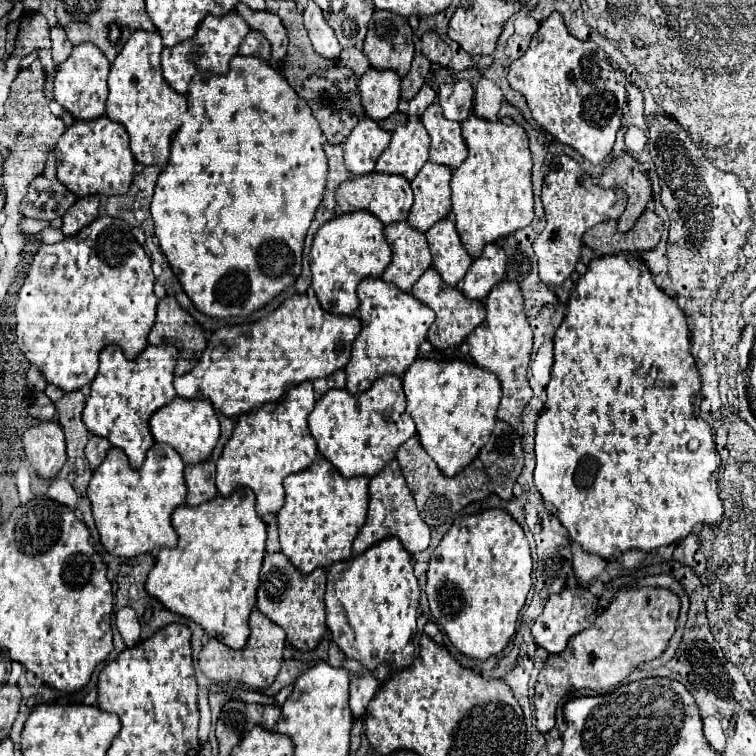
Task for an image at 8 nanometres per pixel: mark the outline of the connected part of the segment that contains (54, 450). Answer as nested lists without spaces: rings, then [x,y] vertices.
[[[45,420],[25,430],[23,448],[27,460],[41,478],[55,478],[67,460],[65,438],[59,422]]]

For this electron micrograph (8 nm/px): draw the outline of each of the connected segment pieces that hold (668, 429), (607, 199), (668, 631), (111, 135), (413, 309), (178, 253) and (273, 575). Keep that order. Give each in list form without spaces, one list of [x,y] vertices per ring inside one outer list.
[[[623,252],[595,258],[589,264],[587,274],[573,288],[571,298],[567,302],[567,314],[563,318],[563,324],[555,332],[555,364],[551,370],[551,382],[547,384],[547,402],[535,422],[535,486],[543,496],[545,508],[561,520],[561,524],[569,532],[569,538],[577,542],[585,552],[611,560],[617,556],[617,548],[621,552],[631,548],[651,552],[661,546],[685,540],[687,534],[693,532],[693,528],[719,526],[719,522],[723,520],[723,502],[719,498],[717,488],[719,462],[711,428],[699,416],[701,400],[701,378],[691,356],[689,328],[685,322],[685,314],[679,310],[677,302],[655,286],[649,268],[633,254]]]
[[[555,156],[551,162],[551,170],[543,182],[543,208],[547,226],[533,244],[533,250],[539,258],[539,278],[547,286],[563,284],[579,262],[583,234],[599,222],[619,220],[625,210],[625,204],[627,194],[623,190],[603,190],[579,168],[575,160],[571,160],[569,156]]]
[[[627,588],[619,590],[609,608],[595,624],[575,634],[567,648],[551,654],[535,682],[535,718],[541,734],[555,726],[555,710],[561,698],[579,688],[607,690],[617,688],[643,662],[657,658],[671,640],[679,616],[679,598],[665,588]]]
[[[101,116],[97,120],[77,120],[57,140],[57,178],[77,196],[125,194],[135,174],[135,158],[123,124]]]
[[[365,278],[357,286],[357,296],[361,300],[359,320],[361,332],[353,340],[353,352],[345,366],[347,390],[351,394],[361,394],[371,388],[373,380],[383,374],[401,376],[419,354],[419,344],[427,338],[429,326],[435,322],[435,312],[419,302],[413,294],[387,284],[383,278]]]
[[[235,56],[229,64],[227,74],[209,74],[209,72],[197,72],[191,78],[189,92],[187,92],[187,116],[185,122],[181,122],[181,128],[177,130],[173,144],[171,144],[171,156],[165,166],[165,170],[159,174],[153,202],[151,202],[151,216],[155,222],[155,236],[159,238],[161,250],[169,260],[169,266],[173,274],[179,278],[183,290],[193,300],[197,310],[201,310],[207,316],[213,318],[227,318],[227,316],[249,316],[253,310],[263,308],[269,304],[281,290],[291,286],[295,278],[301,274],[301,254],[303,254],[303,240],[307,234],[307,228],[313,220],[313,214],[317,206],[323,200],[325,192],[325,176],[327,176],[327,158],[323,152],[323,134],[321,128],[311,112],[307,108],[307,102],[287,84],[287,80],[269,66],[267,60],[259,58],[247,58],[247,56]]]
[[[273,552],[265,556],[261,568],[261,582],[257,590],[257,610],[269,620],[279,624],[287,640],[299,650],[313,650],[323,634],[327,632],[325,618],[325,568],[315,568],[311,574],[303,574],[291,564],[283,552]]]

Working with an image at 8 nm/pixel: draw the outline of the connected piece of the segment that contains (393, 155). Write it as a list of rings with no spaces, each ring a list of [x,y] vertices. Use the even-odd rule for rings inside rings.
[[[419,120],[397,126],[391,134],[389,148],[379,156],[375,170],[383,174],[401,174],[413,180],[429,160],[429,134]]]

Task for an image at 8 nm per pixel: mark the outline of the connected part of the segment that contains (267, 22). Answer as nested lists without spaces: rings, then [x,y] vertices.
[[[239,2],[235,10],[247,20],[249,28],[255,28],[267,36],[267,40],[271,42],[271,48],[273,48],[273,62],[279,62],[287,52],[287,34],[285,34],[285,26],[283,26],[281,18],[267,10],[255,12],[255,10],[247,8],[243,2]]]

